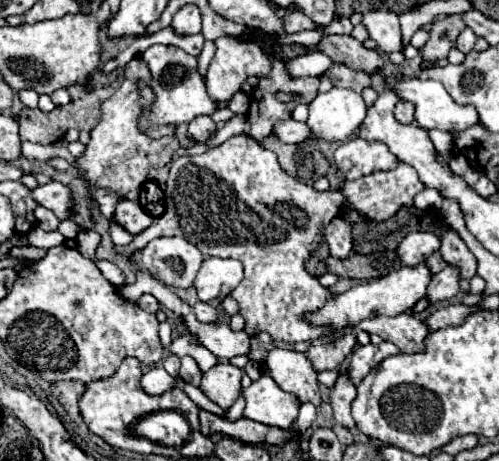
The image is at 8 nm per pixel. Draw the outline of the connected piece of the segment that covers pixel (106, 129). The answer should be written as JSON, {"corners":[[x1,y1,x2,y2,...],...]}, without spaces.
{"corners":[[123,81,115,93,103,101,101,115,97,125,91,129,91,139,85,145,85,153,75,161,75,167,83,173,89,183,89,191,93,187,107,189,119,199,137,199,139,187,147,181,147,173,151,167,165,167,173,153,179,149,177,137,168,135,161,139,149,139,137,129,139,105,137,105,137,85,131,81]]}

